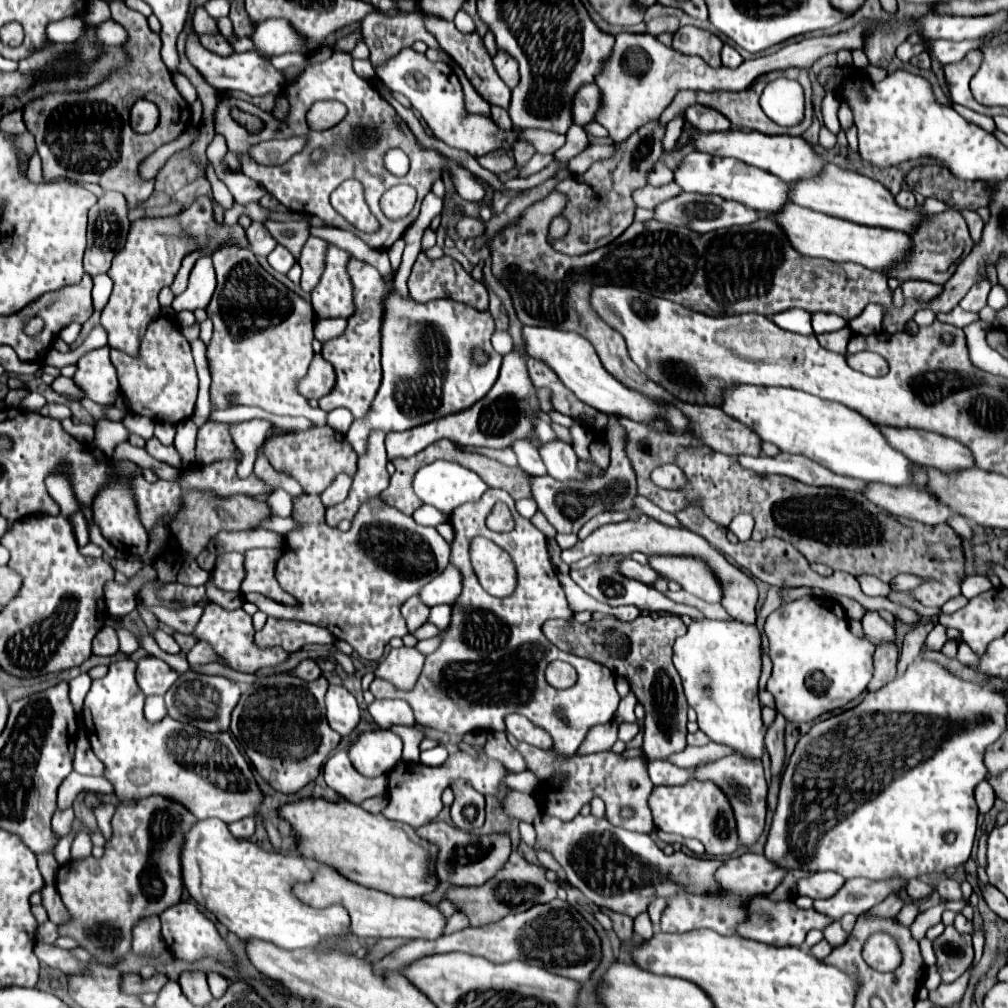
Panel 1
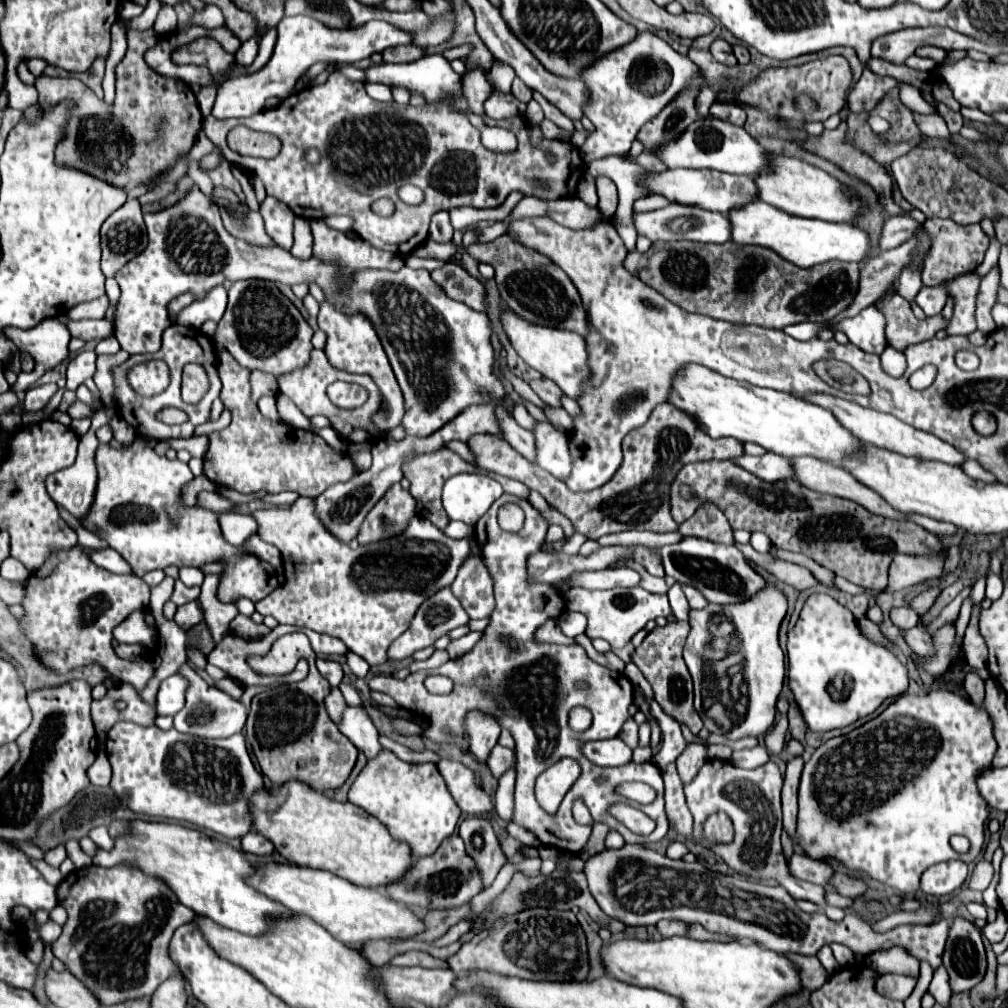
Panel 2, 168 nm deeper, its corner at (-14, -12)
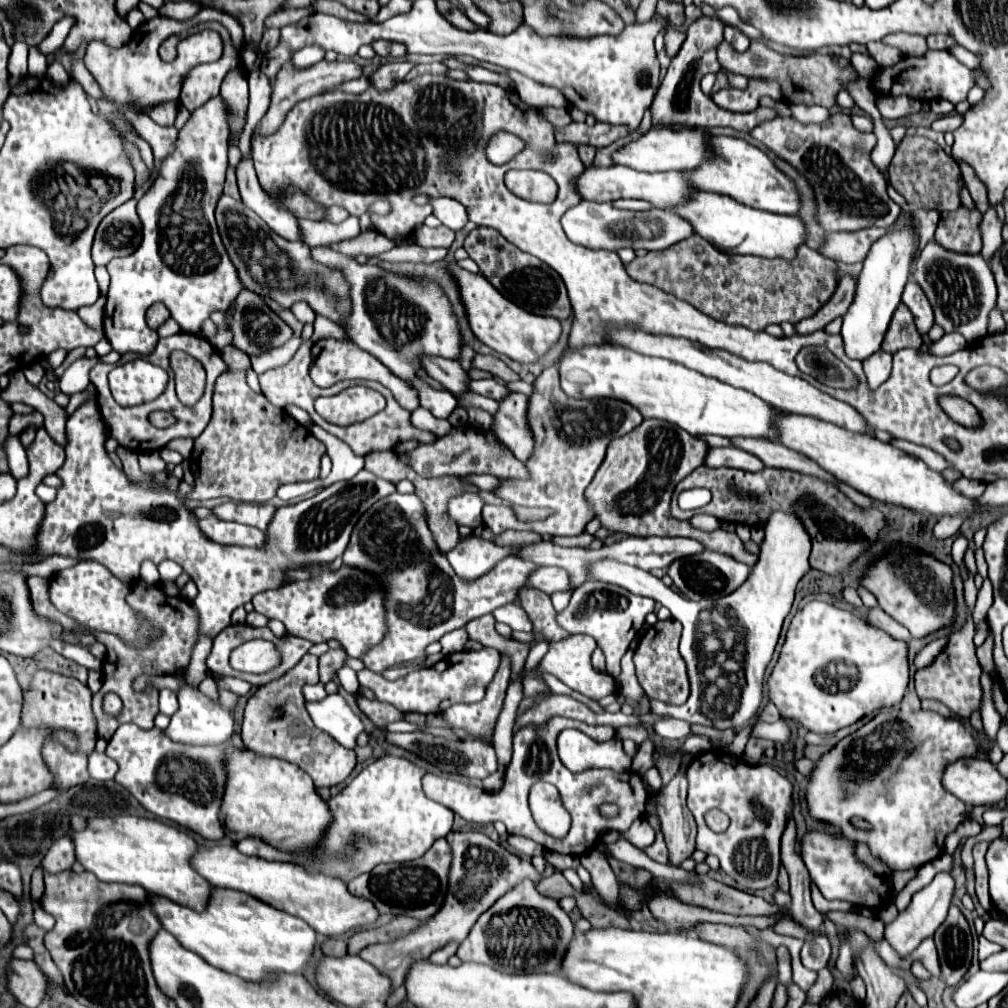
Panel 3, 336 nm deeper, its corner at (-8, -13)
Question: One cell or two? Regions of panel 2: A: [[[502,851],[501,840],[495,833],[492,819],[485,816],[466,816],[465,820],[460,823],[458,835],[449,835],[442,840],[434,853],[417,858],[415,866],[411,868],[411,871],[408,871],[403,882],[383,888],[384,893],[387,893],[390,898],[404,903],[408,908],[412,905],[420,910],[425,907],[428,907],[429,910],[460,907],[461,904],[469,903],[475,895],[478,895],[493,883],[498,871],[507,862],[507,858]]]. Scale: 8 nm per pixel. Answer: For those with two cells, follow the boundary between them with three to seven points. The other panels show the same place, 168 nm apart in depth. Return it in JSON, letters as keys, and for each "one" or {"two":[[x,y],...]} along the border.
{"A":{"two":[[459,833],[465,850],[478,866],[485,887]]}}

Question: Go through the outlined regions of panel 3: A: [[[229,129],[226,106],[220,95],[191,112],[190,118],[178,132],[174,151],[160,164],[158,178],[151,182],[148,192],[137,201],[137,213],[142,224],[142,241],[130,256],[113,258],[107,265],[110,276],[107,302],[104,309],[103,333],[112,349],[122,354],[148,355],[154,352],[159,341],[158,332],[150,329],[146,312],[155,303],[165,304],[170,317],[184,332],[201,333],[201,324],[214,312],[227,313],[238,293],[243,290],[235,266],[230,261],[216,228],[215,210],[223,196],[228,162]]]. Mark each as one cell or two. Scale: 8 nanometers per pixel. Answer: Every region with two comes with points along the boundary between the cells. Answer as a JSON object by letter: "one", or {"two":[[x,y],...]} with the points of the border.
{"A":"one"}

